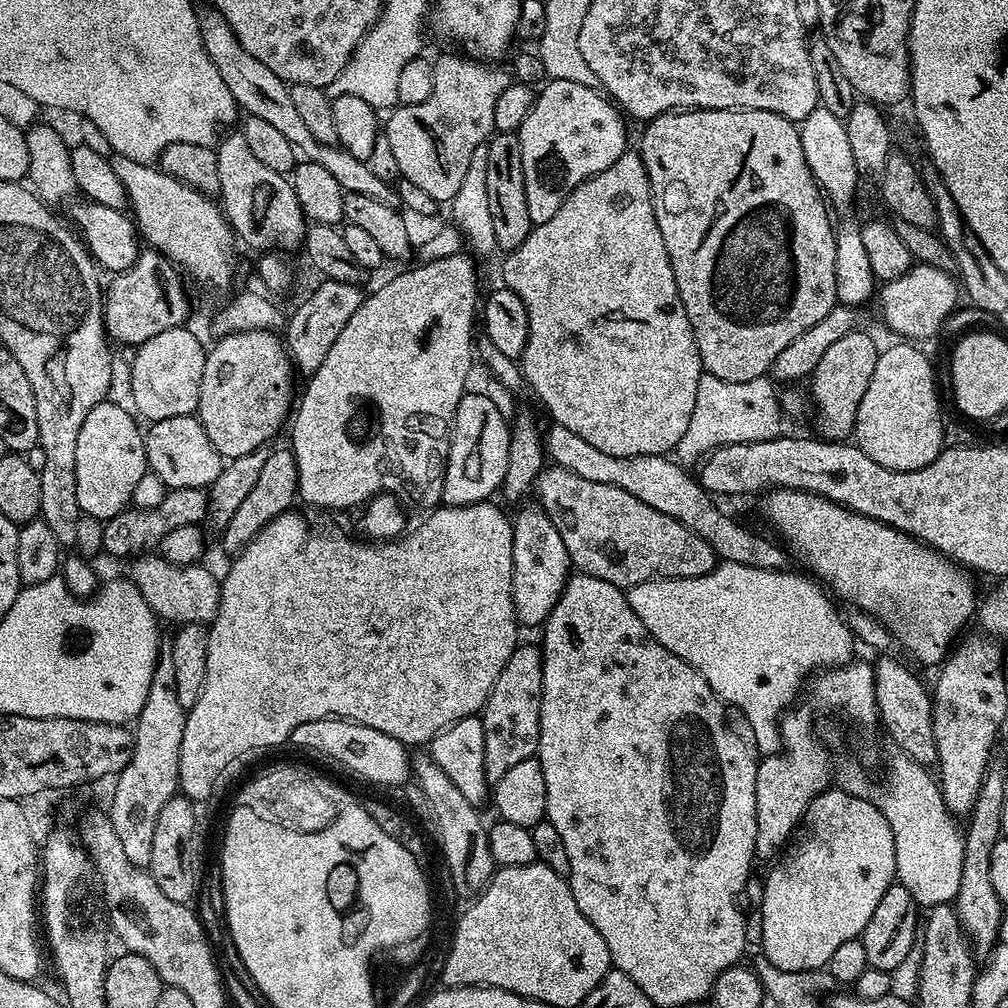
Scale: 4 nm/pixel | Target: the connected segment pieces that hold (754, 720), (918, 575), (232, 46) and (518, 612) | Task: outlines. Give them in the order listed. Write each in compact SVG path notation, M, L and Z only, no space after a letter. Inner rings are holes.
M720 562L713 572L701 576L647 580L626 592L634 614L638 614L649 634L666 646L670 654L694 666L720 701L728 706L733 704L748 719L752 727L751 743L754 748L756 743L755 751L761 757L770 756L781 747L780 718L797 699L809 675L825 668L838 668L854 656L853 631L842 612L840 616L829 595L813 579L790 571Z
M774 488L765 491L759 500L765 522L772 524L773 530L781 536L776 535L783 547L793 557L796 555L809 568L807 571L825 589L830 590L833 597L841 596L848 606L876 617L892 633L895 643L900 648L904 647L918 663L933 666L944 663L953 647L952 639L967 626L968 620L970 624L978 607L976 588L968 577L971 575L961 565L943 556L935 548L921 544L907 532L899 532L881 520L851 512L818 494Z
M197 7L196 17L200 27L202 46L210 58L210 62L214 62L214 66L218 66L218 74L222 74L222 82L226 82L226 90L230 90L230 94L234 94L234 102L241 113L254 118L262 118L265 122L275 126L304 160L318 162L318 166L323 166L329 174L334 174L338 186L342 186L345 192L366 194L366 198L378 198L378 202L386 202L390 205L397 203L395 187L382 182L382 178L378 178L378 174L374 174L374 170L370 170L367 160L354 158L354 154L345 152L343 148L335 144L318 142L314 138L314 134L310 134L308 127L302 123L302 118L299 116L293 100L290 99L289 85L285 84L282 78L278 78L278 74L274 74L274 70L268 69L263 62L258 62L258 58L254 58L254 54L247 52L246 46L242 46L242 42L238 42L234 30L230 30L230 22L226 22L226 18L222 18L222 14L217 8Z
M531 503L517 507L516 516L514 512L511 517L514 538L512 597L517 625L524 627L525 624L528 628L539 629L548 621L550 610L554 608L562 590L568 584L570 561L566 542L562 542L562 534L556 523L544 513L539 503Z

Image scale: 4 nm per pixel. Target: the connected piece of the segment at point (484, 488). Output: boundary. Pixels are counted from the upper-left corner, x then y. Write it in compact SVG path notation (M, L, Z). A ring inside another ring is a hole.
M469 391L458 402L456 417L452 420L452 439L448 441L448 464L444 468L443 503L448 506L466 506L467 504L482 504L501 491L506 462L510 458L510 424L504 421L500 408L488 396L480 392Z

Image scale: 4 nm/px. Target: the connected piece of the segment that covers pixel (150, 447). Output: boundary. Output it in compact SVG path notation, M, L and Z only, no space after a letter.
M199 415L179 416L153 420L144 432L144 449L151 472L162 478L165 489L173 488L211 488L222 474L226 463L225 457L214 450L214 442L206 435Z

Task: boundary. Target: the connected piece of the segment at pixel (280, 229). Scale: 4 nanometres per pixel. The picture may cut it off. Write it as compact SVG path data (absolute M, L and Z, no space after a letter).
M231 132L215 145L220 183L218 203L228 225L252 248L268 250L271 244L285 244L288 248L299 249L306 231L306 217L302 206L298 206L291 179L285 173L270 170L270 166L262 166L262 162L254 158L250 146L246 146L243 134Z

